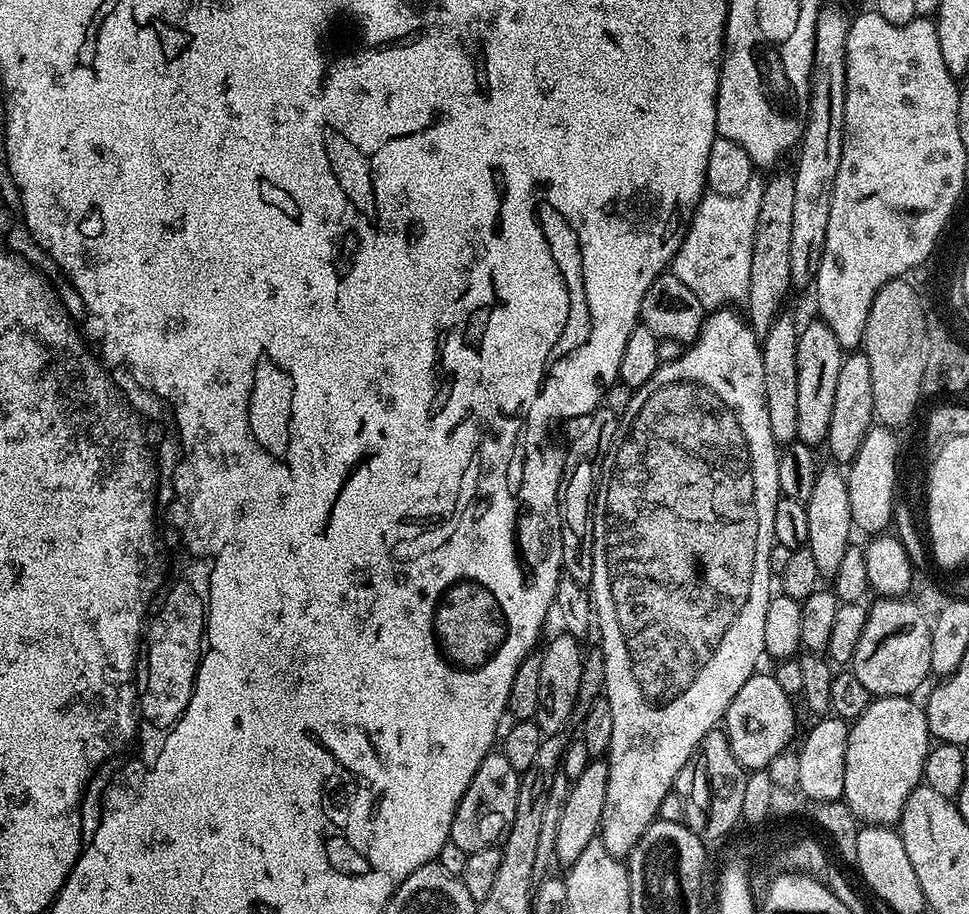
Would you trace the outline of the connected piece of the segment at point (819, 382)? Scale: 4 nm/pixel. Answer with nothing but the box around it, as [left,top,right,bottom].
[796,318,842,446]

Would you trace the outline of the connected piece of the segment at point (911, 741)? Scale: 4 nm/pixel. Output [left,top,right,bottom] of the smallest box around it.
[842,696,930,825]

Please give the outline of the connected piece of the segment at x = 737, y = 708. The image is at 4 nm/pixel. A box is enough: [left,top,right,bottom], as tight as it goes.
[722,674,796,770]

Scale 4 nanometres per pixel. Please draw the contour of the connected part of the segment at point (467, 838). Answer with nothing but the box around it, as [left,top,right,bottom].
[450,750,521,853]

